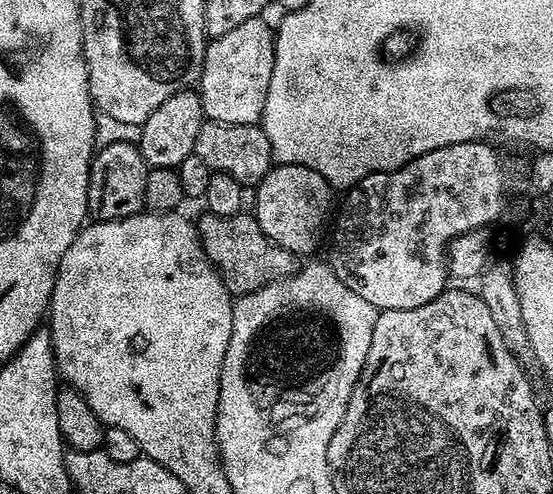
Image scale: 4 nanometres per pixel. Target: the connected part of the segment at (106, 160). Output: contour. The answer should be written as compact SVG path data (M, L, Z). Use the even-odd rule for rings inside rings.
M110 143L97 148L92 155L90 183L88 184L88 211L95 220L126 219L145 208L146 175L150 166L140 153L139 144Z

